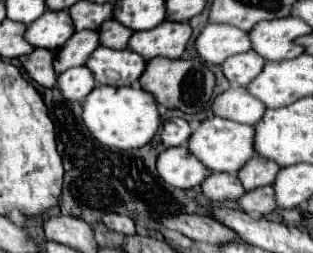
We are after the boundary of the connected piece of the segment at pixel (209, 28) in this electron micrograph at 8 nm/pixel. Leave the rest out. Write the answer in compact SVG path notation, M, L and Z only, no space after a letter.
M224 23L206 25L194 43L198 55L212 65L220 65L224 59L250 51L250 37L246 31Z

